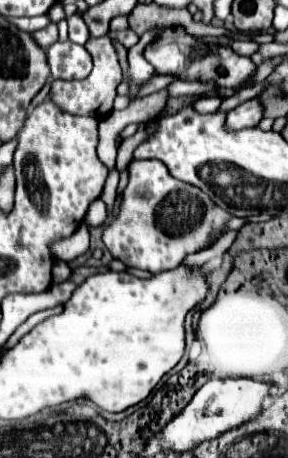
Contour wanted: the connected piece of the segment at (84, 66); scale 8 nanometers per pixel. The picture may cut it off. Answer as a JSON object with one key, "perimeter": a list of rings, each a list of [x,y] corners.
{"perimeter":[[[57,41],[46,55],[53,79],[85,79],[91,73],[91,55],[83,45]]]}

